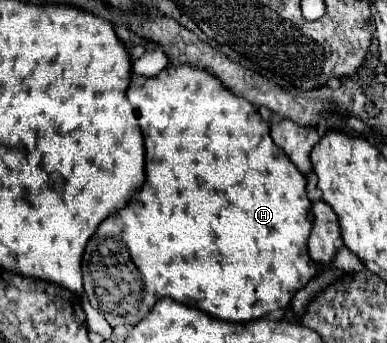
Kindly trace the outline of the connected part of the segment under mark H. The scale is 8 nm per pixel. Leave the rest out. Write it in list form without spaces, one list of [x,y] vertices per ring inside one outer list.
[[[173,64],[151,78],[133,74],[129,90],[127,90],[127,98],[131,106],[135,108],[135,114],[139,118],[143,138],[145,138],[147,180],[141,186],[141,190],[135,194],[135,198],[123,210],[103,220],[103,224],[87,242],[87,248],[83,254],[83,284],[85,284],[85,294],[89,302],[93,304],[93,308],[99,310],[111,326],[119,326],[119,324],[135,326],[153,310],[153,306],[161,298],[173,298],[181,304],[203,308],[203,312],[211,316],[219,316],[219,320],[231,320],[231,322],[251,322],[251,320],[267,316],[267,312],[287,308],[295,292],[299,292],[313,276],[319,274],[319,268],[311,260],[309,248],[307,248],[307,240],[313,230],[311,200],[307,198],[305,176],[295,168],[295,164],[291,164],[287,154],[279,146],[275,146],[275,142],[269,136],[269,124],[259,116],[257,108],[245,98],[237,98],[235,94],[231,94],[209,72],[191,68],[191,66],[173,66]]]

